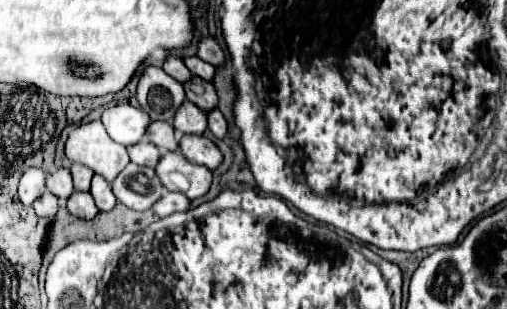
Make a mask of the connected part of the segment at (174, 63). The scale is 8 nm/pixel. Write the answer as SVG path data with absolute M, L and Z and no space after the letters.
M168 56L162 68L164 68L164 72L166 72L168 76L176 78L176 80L182 82L182 84L192 78L192 72L190 72L190 70L184 66L184 62L182 62L180 58L176 58L176 56Z

